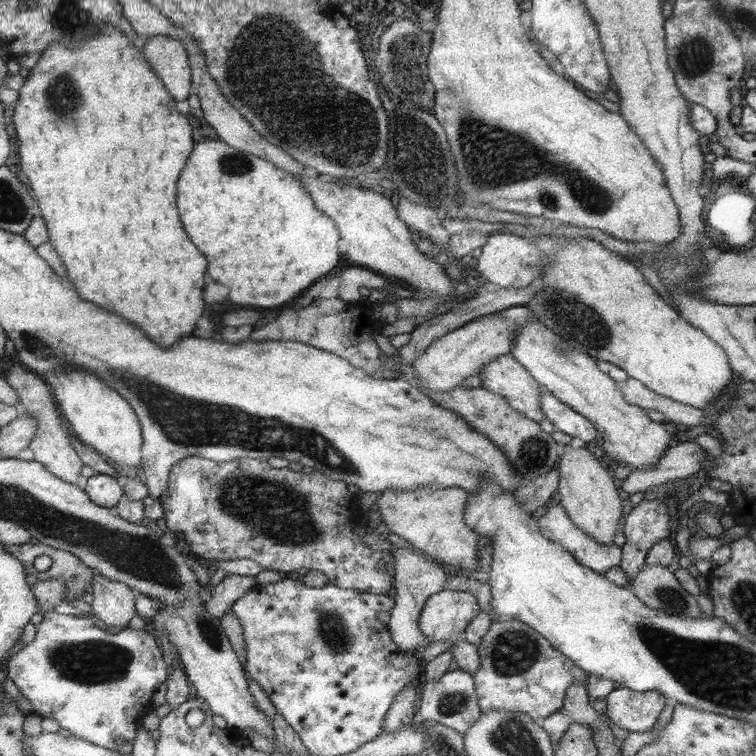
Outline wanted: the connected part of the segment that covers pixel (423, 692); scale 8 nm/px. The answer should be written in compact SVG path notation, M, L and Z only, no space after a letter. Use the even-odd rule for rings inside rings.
M456 667L436 680L421 681L419 709L417 709L412 720L412 724L419 724L423 719L434 720L443 726L448 726L458 733L464 734L465 730L475 722L475 719L482 713L476 703L474 682L467 672Z

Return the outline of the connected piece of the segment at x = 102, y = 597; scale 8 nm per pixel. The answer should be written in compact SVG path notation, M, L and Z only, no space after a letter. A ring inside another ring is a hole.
M96 574L91 586L94 601L92 612L107 626L125 626L133 616L133 594L127 585L114 582L100 574Z

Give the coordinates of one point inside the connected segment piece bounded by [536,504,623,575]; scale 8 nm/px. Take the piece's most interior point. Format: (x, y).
(555, 525)

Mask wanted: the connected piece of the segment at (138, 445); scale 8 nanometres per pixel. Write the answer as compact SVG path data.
M63 370L48 373L49 383L56 398L56 404L70 423L70 431L86 445L90 444L107 458L114 467L141 466L143 452L143 431L135 411L125 402L124 397L103 384L93 374L75 374L79 370Z

